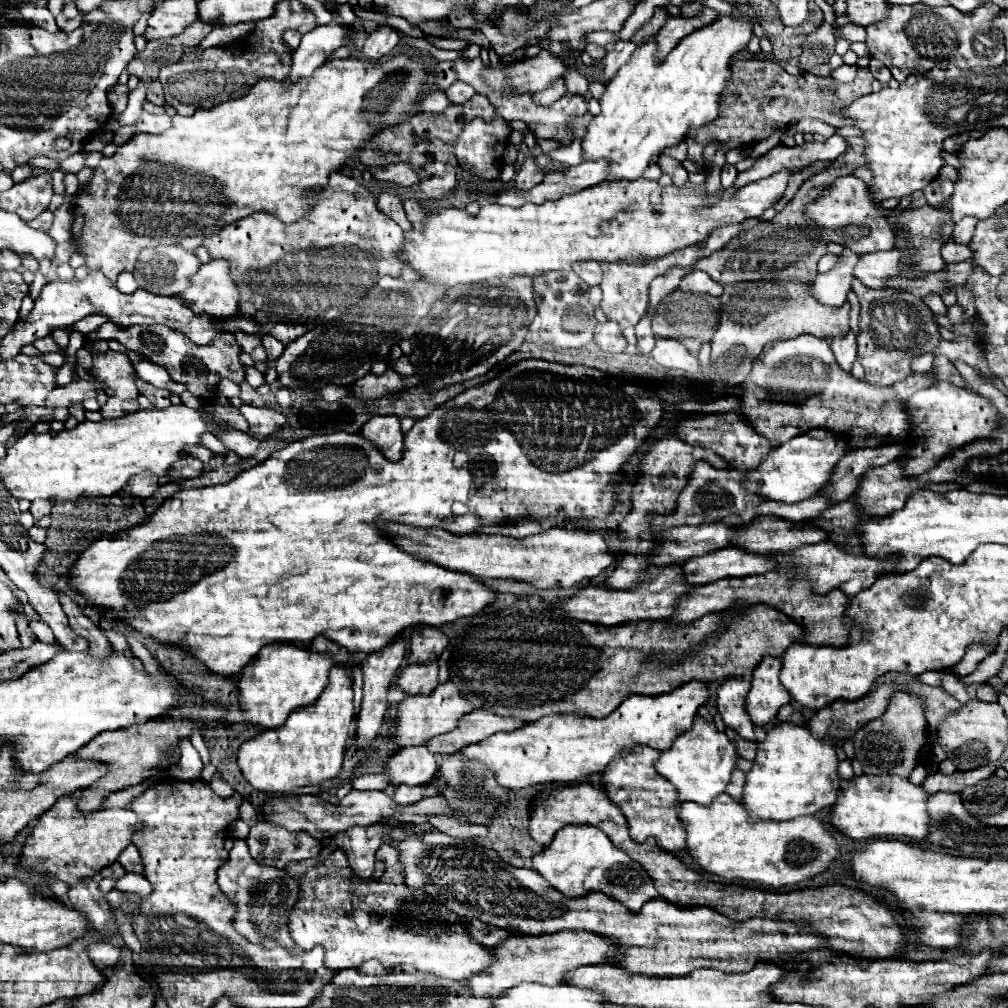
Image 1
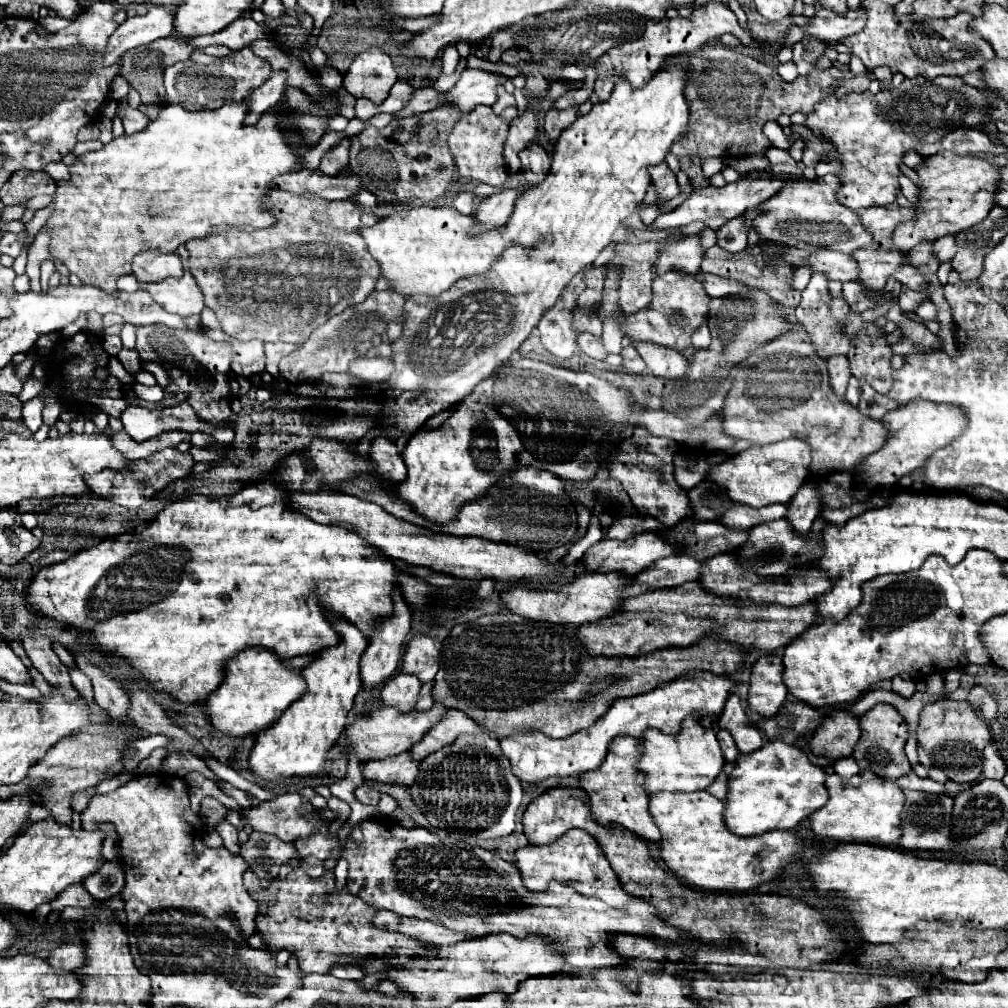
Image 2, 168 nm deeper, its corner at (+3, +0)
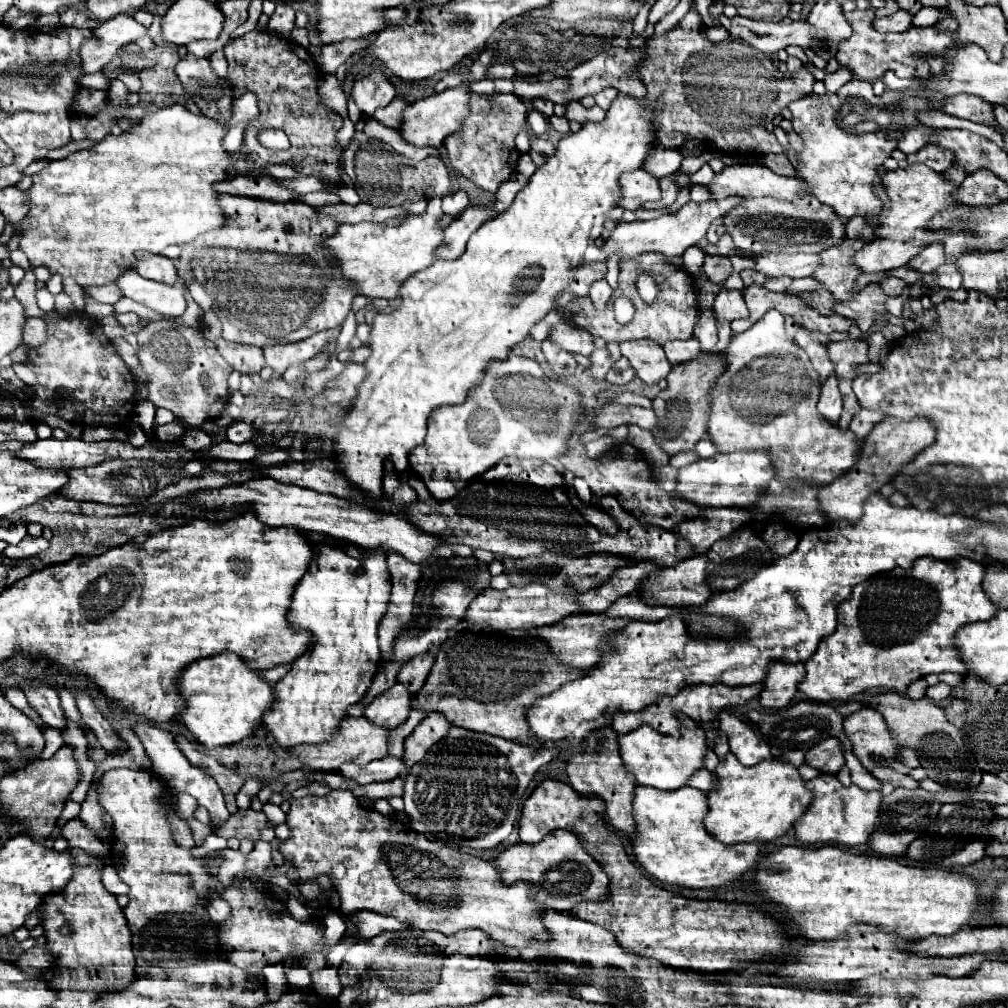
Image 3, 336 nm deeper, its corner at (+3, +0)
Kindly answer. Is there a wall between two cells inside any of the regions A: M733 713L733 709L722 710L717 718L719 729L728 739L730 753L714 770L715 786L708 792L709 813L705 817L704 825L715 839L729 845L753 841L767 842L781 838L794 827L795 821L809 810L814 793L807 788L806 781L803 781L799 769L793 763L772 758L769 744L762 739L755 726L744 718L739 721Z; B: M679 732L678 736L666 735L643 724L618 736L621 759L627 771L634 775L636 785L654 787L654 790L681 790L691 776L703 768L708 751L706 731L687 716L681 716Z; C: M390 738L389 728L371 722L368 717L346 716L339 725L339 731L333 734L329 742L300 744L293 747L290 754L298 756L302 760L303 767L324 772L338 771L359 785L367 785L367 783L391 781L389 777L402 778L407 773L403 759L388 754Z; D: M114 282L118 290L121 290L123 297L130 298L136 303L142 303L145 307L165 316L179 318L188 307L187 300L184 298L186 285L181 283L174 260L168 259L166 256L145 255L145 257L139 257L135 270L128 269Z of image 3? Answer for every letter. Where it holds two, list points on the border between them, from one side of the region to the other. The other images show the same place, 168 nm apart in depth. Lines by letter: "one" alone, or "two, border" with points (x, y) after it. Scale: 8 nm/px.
A: two, border (730, 751), (742, 764), (746, 765), (752, 765), (760, 760), (772, 758)
B: one
C: two, border (388, 754), (364, 765), (345, 762), (338, 770)
D: two, border (133, 270), (146, 278), (164, 282), (168, 285), (180, 283)

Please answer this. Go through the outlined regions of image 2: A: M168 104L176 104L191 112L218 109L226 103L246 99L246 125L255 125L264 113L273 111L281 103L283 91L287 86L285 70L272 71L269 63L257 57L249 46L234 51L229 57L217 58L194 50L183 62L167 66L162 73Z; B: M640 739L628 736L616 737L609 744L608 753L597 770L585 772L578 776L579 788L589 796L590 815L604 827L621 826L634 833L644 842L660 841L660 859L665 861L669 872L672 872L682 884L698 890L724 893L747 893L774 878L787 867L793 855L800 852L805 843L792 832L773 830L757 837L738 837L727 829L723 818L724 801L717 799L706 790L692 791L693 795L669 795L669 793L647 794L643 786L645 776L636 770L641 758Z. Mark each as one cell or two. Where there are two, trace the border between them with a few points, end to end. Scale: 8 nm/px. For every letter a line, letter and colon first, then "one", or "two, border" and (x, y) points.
A: two, border (272, 71), (266, 80), (248, 93), (246, 98)
B: two, border (649, 794), (647, 800), (648, 812), (657, 827), (660, 840)

